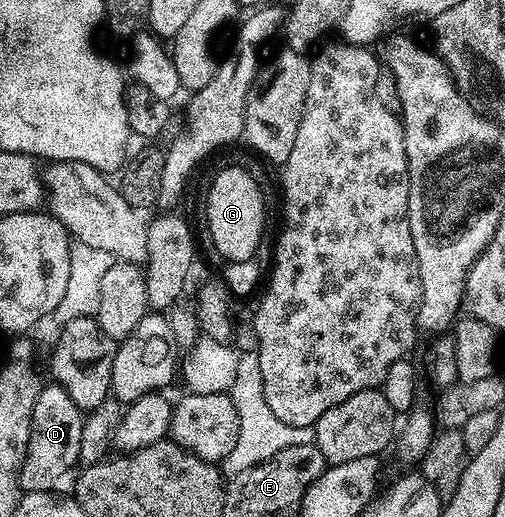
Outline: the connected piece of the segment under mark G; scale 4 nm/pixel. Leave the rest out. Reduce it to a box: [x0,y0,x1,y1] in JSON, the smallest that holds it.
[207,168,267,262]

